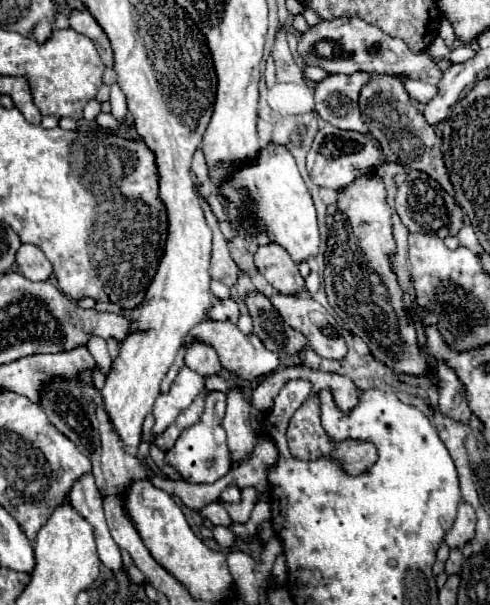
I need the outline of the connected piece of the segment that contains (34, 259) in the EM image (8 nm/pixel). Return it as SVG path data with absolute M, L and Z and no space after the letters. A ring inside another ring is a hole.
M21 245L17 251L17 265L29 281L47 281L53 275L51 261L35 245Z

